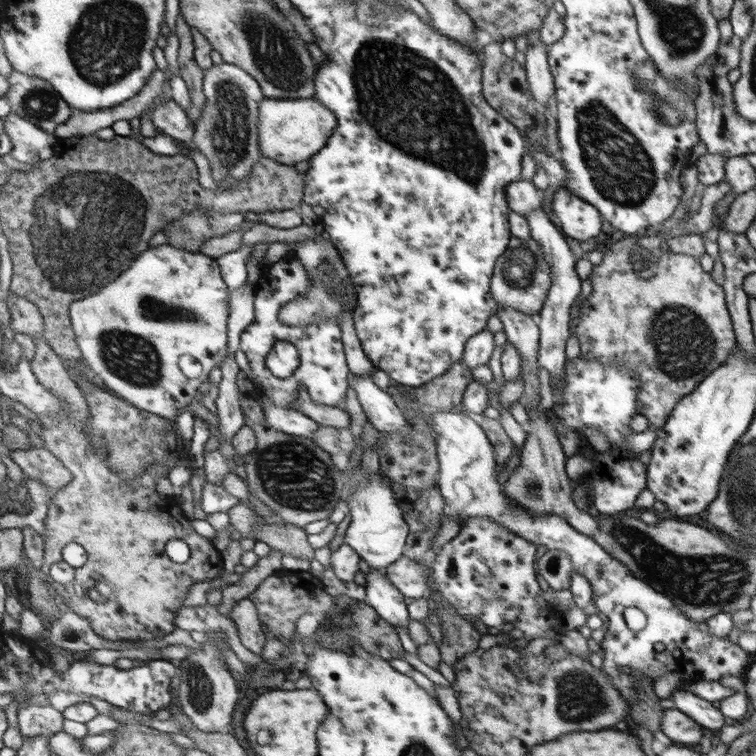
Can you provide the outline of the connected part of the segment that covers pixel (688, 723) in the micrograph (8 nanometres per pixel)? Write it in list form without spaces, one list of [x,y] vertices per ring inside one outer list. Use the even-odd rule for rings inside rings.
[[[666,709],[662,716],[662,731],[670,740],[680,744],[696,744],[706,734],[706,730],[695,720],[678,709]]]

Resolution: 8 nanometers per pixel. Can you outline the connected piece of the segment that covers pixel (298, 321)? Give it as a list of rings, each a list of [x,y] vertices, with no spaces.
[[[320,219],[310,225],[310,228],[314,230],[316,237],[314,239],[306,238],[302,243],[290,243],[288,253],[286,253],[286,257],[298,260],[304,266],[306,276],[310,280],[310,287],[304,295],[298,295],[293,302],[286,303],[278,318],[286,326],[310,326],[310,324],[320,324],[326,320],[334,320],[340,325],[341,320],[338,319],[338,316],[342,314],[342,310],[344,308],[355,310],[356,304],[358,304],[358,291],[356,291],[358,284],[355,284],[352,275],[344,266],[337,245],[328,236],[324,236]]]

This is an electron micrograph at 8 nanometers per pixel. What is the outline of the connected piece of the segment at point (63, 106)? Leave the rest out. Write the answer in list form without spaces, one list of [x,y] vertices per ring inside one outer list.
[[[15,70],[9,77],[12,112],[52,134],[70,120],[76,109],[44,78]]]

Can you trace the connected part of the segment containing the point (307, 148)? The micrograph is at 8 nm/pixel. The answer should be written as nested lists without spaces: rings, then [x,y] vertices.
[[[268,99],[260,105],[259,141],[261,156],[285,165],[294,165],[309,160],[326,146],[337,128],[337,116],[332,109],[321,102],[310,99],[279,100]]]

